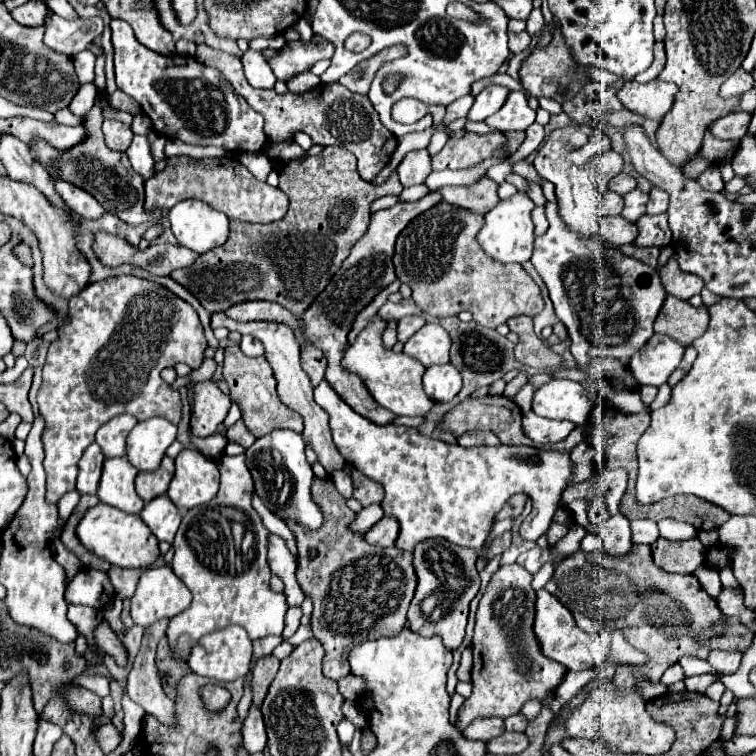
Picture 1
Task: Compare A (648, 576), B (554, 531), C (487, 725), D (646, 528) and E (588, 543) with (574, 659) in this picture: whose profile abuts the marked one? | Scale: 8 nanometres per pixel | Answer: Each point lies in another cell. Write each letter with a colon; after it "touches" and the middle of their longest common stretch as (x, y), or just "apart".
A: touches (562, 604)
B: apart
C: apart
D: apart
E: apart

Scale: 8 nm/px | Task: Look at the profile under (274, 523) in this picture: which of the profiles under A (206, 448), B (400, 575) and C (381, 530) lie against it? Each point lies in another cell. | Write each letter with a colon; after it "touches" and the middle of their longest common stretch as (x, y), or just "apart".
A: apart
B: touches (291, 535)
C: apart

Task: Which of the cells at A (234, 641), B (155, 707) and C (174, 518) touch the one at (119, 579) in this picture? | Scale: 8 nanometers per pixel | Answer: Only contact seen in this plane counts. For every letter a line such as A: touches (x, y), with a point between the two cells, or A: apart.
A: apart
B: apart
C: apart

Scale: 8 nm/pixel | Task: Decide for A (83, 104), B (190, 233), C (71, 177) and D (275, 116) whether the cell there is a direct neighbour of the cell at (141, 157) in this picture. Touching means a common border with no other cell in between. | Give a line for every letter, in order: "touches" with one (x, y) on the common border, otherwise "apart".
A: apart
B: apart
C: touches (132, 167)
D: apart

